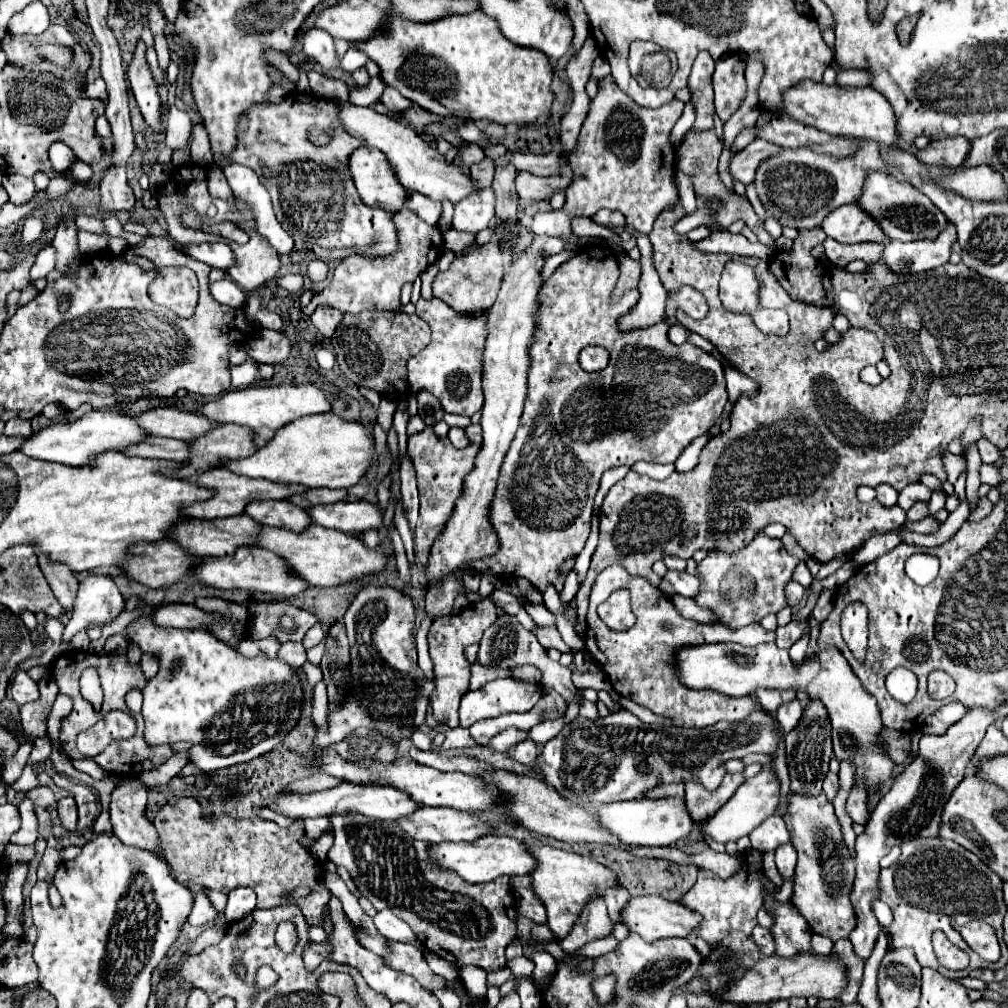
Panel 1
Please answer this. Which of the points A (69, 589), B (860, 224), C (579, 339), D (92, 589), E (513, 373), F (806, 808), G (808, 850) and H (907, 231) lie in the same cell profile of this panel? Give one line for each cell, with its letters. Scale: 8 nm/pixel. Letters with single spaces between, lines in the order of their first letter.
A
B
C
D
E
F G
H

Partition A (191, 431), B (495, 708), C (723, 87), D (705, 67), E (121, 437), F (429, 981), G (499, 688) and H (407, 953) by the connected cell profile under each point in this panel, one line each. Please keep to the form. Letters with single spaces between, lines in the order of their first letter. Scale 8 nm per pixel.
A
B G
C
D
E
F H

